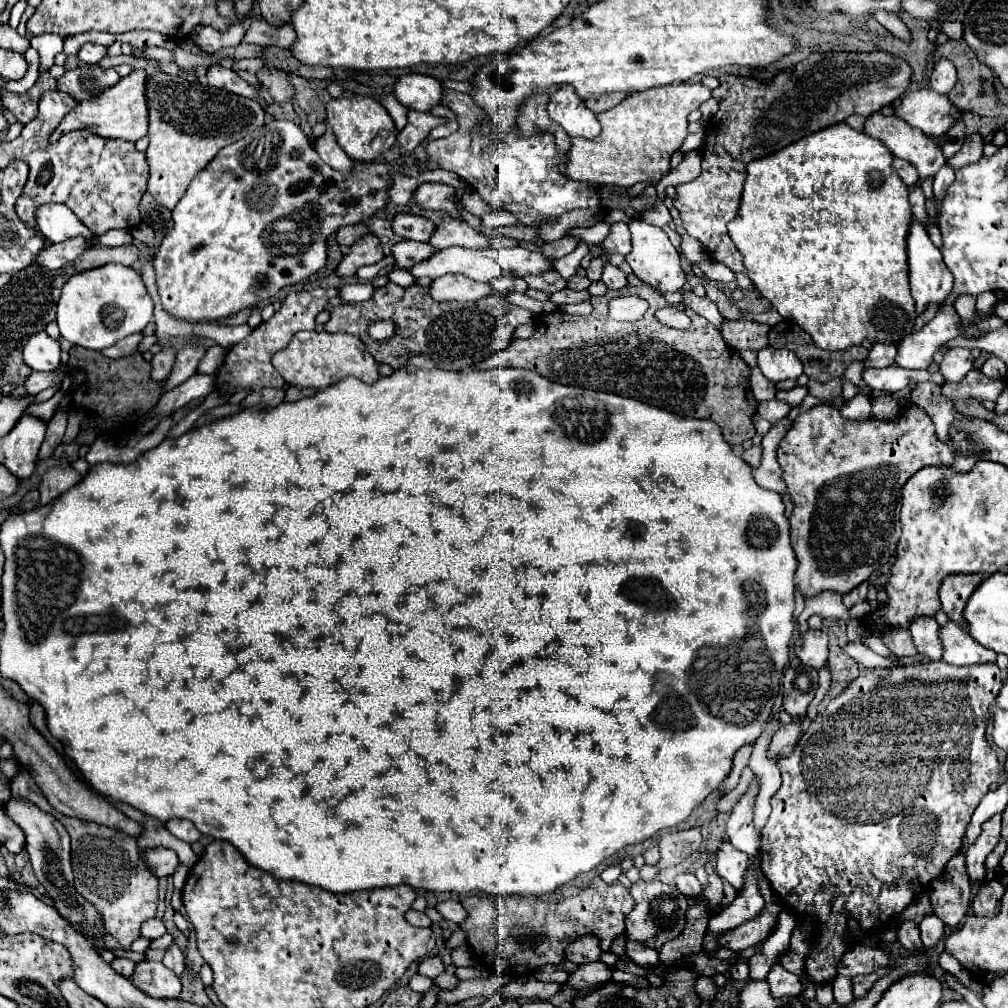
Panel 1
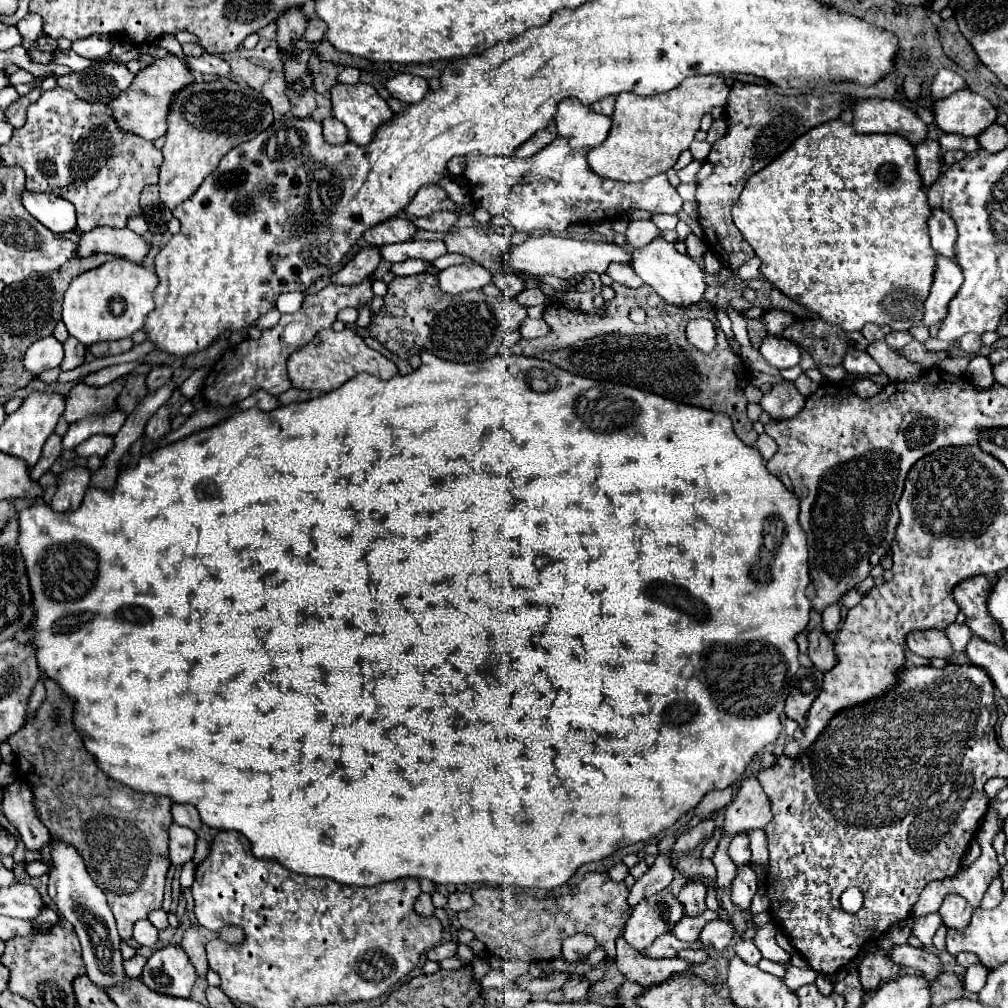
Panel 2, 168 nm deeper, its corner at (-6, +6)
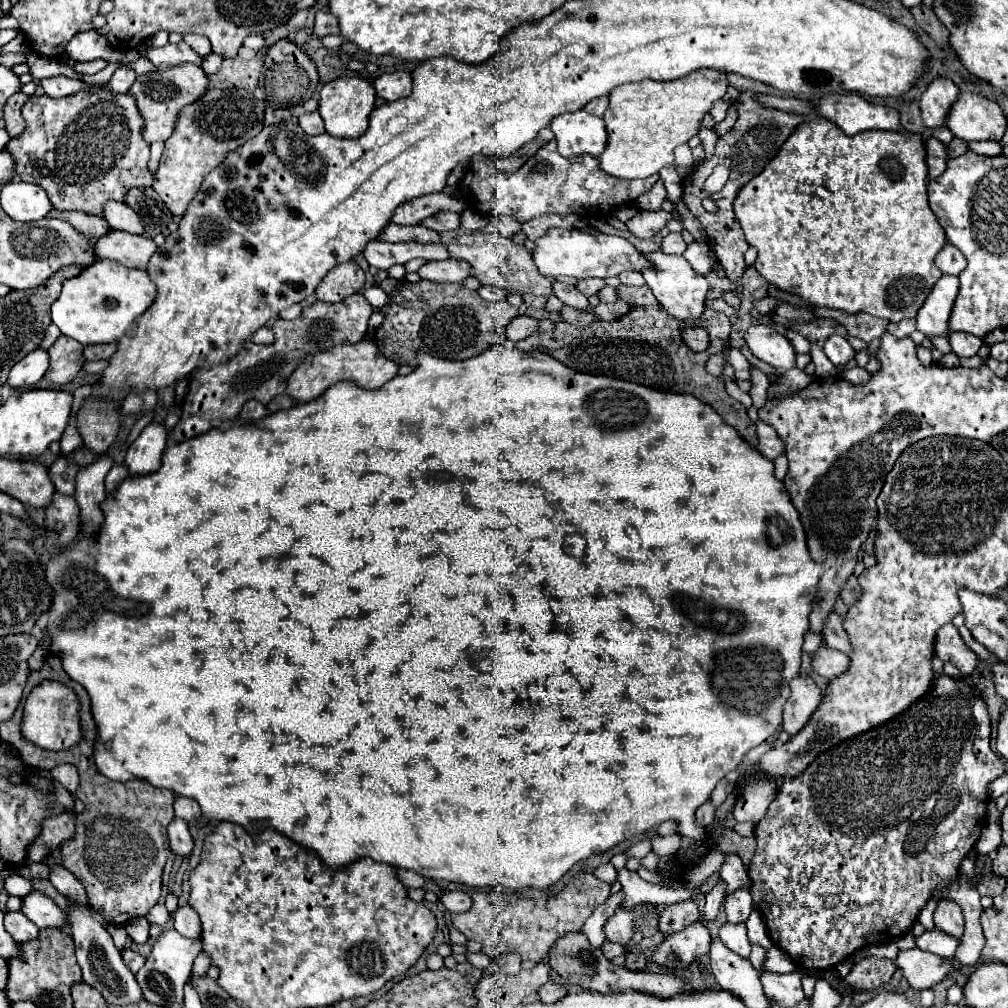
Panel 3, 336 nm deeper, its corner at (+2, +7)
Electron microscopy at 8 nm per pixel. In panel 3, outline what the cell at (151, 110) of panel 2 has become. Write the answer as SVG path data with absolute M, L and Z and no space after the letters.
M178 64L178 66L168 66L168 68L158 68L154 72L140 74L136 82L130 86L128 94L134 96L136 106L142 114L144 126L142 126L142 136L148 144L166 140L172 134L172 126L176 122L176 114L180 112L180 106L186 106L188 102L194 102L204 94L208 86L208 78L204 76L204 70L194 64Z

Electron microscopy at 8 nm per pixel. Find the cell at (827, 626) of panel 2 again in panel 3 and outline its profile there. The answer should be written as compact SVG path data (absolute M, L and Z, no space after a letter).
M830 612L826 618L828 618L828 620L824 622L826 626L822 628L822 630L824 630L824 632L822 632L824 644L830 646L830 648L840 650L840 652L844 652L844 654L850 654L852 648L850 648L850 642L848 642L848 638L846 638L846 632L842 630L842 618L840 618L836 612Z

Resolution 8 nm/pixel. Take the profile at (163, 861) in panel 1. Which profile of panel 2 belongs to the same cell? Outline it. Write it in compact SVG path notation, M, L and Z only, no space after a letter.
M170 825L170 859L172 865L184 865L192 861L194 857L194 843L196 843L196 833L188 827Z

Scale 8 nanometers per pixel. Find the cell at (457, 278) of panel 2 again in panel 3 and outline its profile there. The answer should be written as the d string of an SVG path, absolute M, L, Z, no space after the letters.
M452 258L442 262L426 262L418 270L418 276L440 284L462 284L470 276L470 264L464 260L452 260Z

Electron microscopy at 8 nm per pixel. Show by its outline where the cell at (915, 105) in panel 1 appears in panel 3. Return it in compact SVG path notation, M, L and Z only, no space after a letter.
M962 92L946 116L946 128L960 140L1000 140L1006 130L1002 108L980 94Z

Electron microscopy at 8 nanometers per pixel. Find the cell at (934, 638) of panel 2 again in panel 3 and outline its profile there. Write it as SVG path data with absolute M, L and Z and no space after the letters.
M944 624L936 632L934 652L942 662L952 662L962 674L974 672L974 668L978 664L978 656L962 642L956 626L952 626L952 624Z

